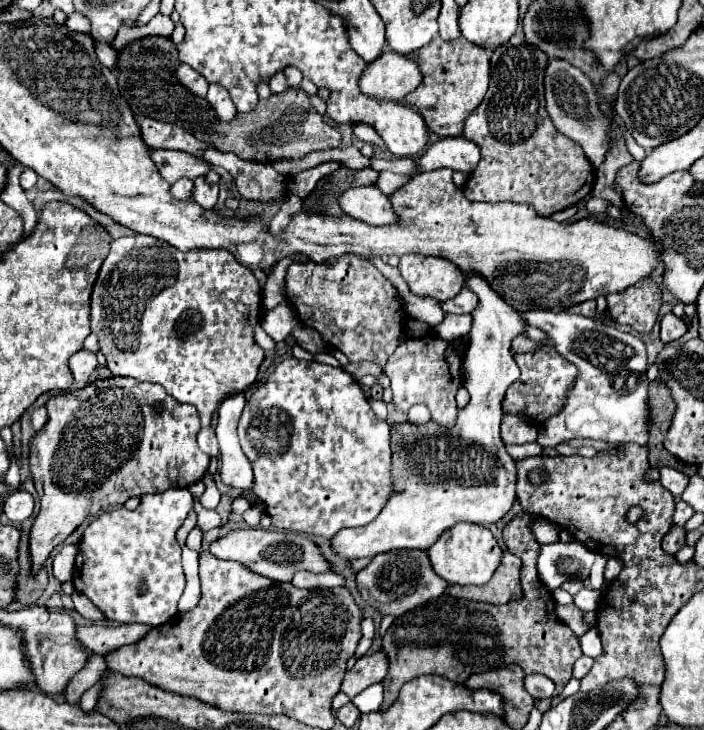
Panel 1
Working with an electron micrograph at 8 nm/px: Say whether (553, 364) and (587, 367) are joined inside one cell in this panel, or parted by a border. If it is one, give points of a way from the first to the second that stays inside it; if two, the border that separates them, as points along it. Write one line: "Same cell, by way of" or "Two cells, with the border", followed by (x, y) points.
Two cells, with the border (548, 419), (562, 411), (565, 400), (567, 400), (567, 392), (573, 387), (578, 374), (576, 365), (562, 357), (554, 349), (554, 346), (550, 345)

